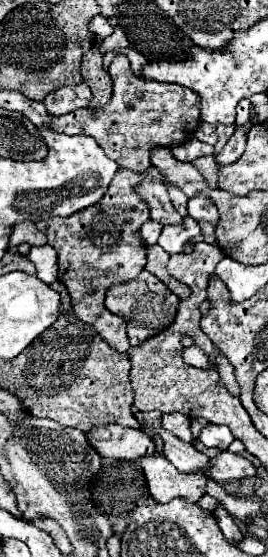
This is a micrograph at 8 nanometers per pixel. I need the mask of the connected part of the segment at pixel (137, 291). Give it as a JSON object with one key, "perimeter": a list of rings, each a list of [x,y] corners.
{"perimeter":[[[143,271],[143,273],[139,273],[139,277],[135,281],[127,281],[123,285],[113,285],[107,291],[105,307],[111,313],[121,315],[127,321],[129,341],[131,341],[133,347],[139,347],[141,343],[155,337],[159,331],[167,329],[173,323],[177,307],[179,307],[179,297],[175,293],[171,293],[161,279]]]}

